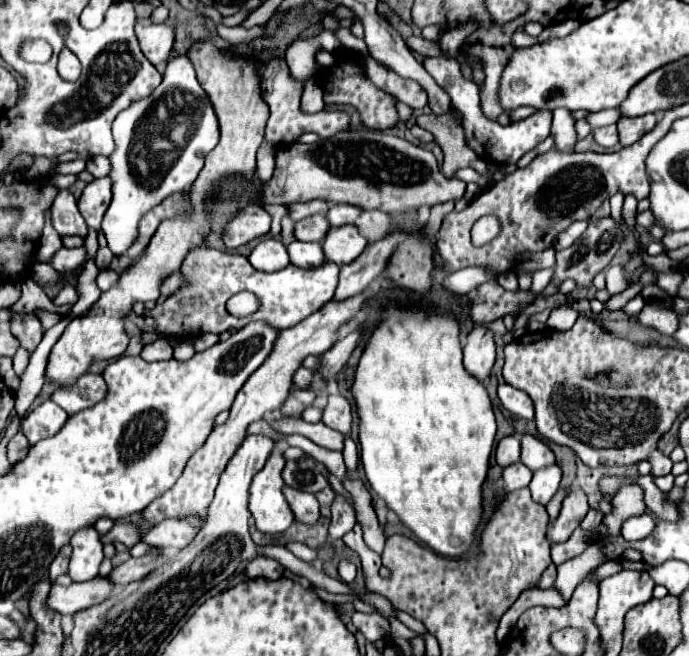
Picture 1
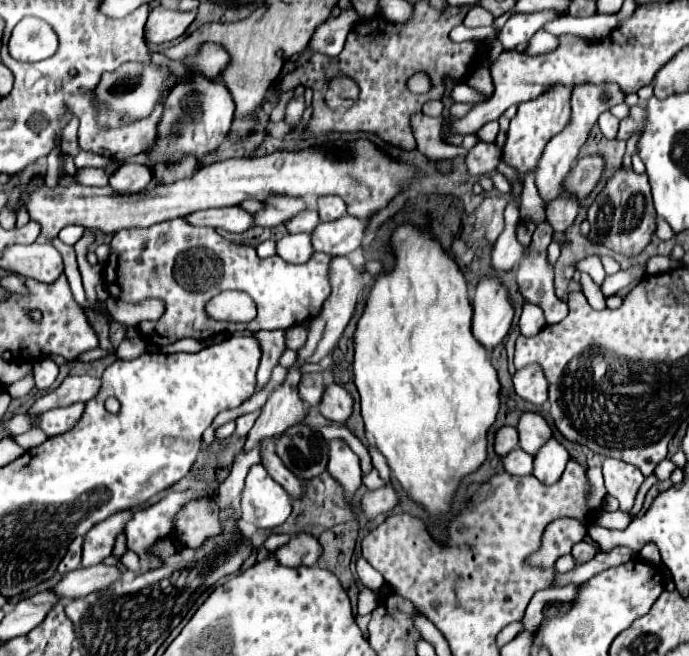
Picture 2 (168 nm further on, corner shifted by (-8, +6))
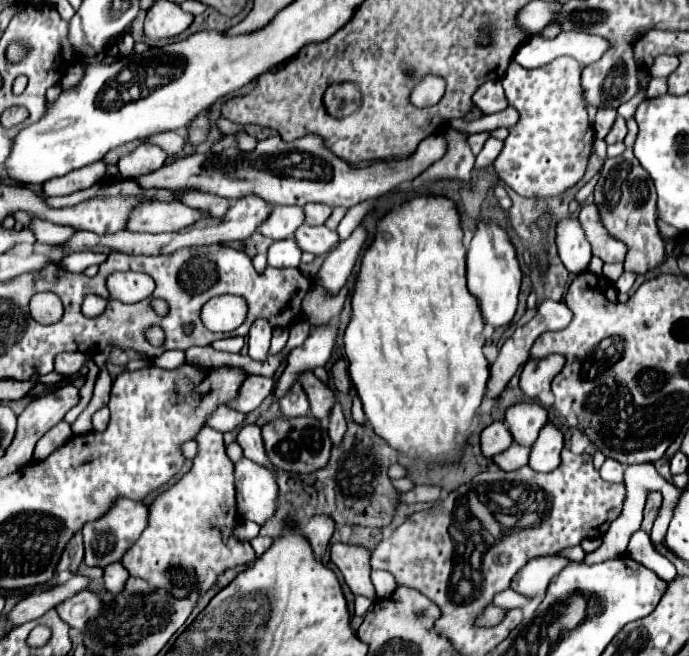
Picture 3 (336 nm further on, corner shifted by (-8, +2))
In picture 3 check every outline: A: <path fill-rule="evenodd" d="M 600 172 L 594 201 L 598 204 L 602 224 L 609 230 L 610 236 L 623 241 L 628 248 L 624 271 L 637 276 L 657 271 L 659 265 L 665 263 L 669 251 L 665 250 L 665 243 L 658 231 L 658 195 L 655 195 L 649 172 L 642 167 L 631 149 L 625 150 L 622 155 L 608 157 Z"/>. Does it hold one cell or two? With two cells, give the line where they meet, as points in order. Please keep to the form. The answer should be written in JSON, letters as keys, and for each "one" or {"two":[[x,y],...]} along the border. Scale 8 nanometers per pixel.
{"A":"one"}

